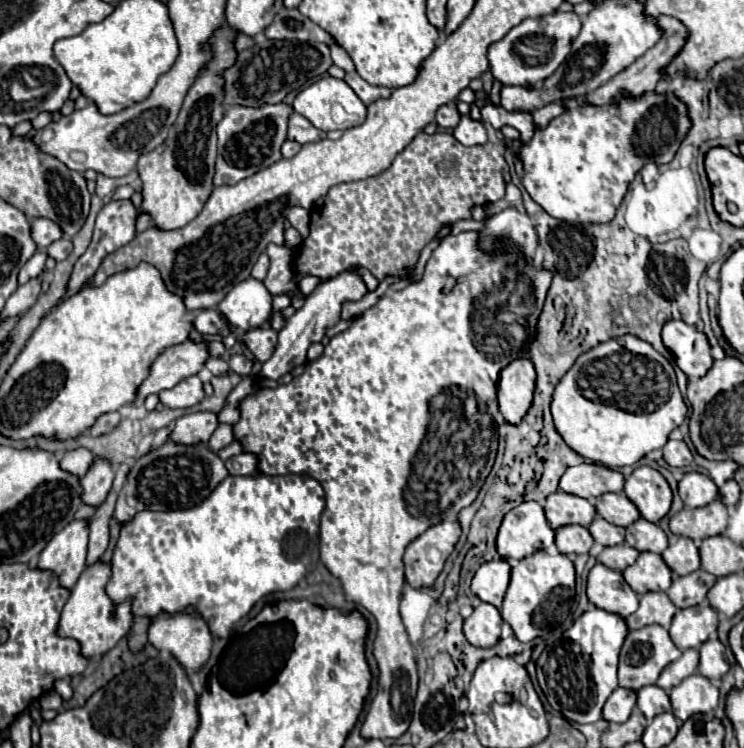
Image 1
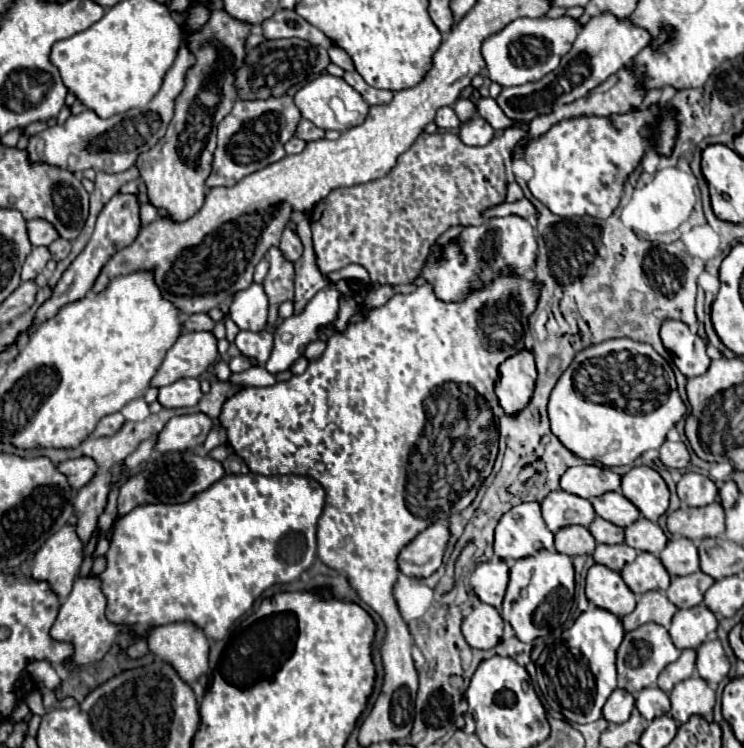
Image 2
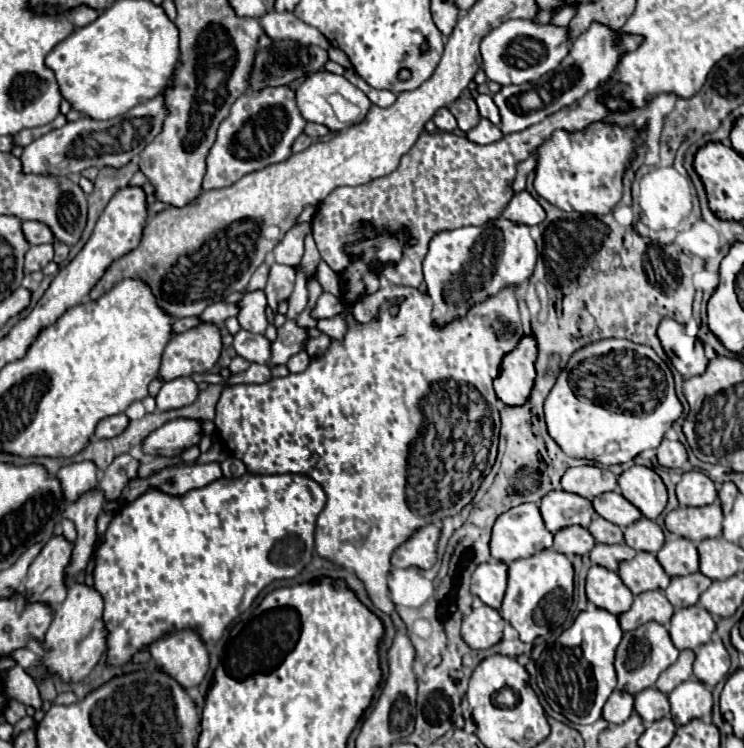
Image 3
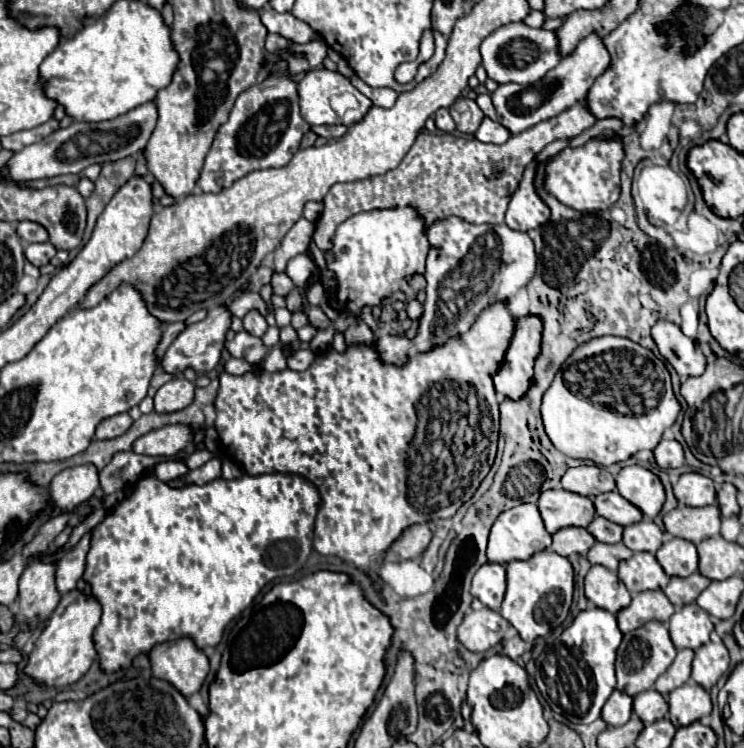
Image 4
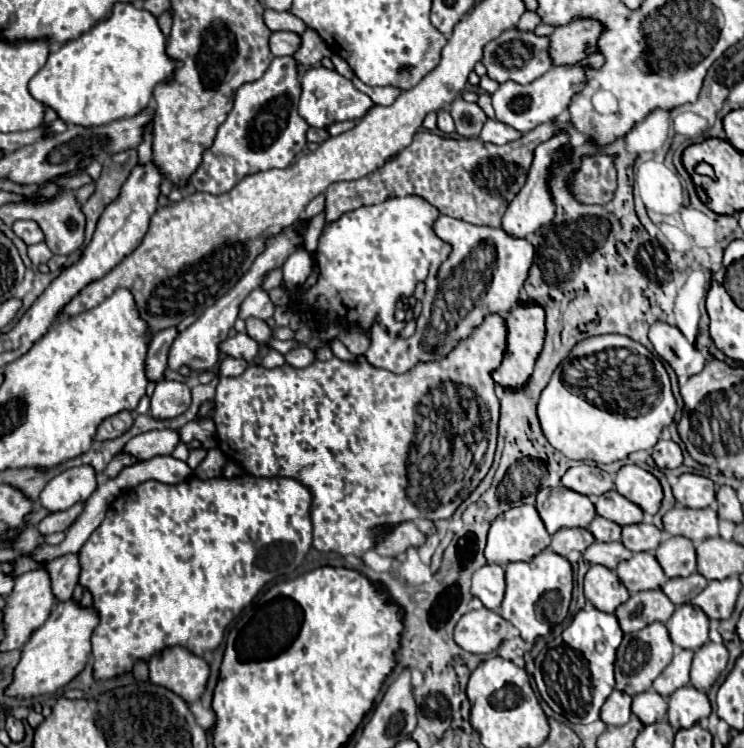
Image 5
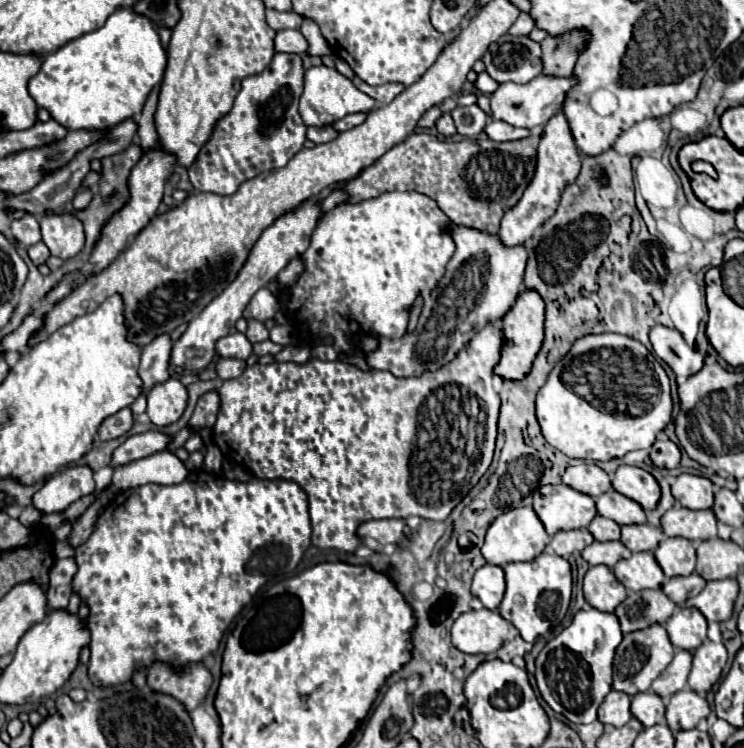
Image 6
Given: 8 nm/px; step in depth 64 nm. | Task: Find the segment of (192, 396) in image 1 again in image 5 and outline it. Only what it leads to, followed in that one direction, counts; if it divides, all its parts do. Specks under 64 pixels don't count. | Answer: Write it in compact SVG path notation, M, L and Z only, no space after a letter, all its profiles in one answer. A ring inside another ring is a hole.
M160 380L150 398L150 412L158 420L176 418L188 406L190 406L190 386L186 382Z

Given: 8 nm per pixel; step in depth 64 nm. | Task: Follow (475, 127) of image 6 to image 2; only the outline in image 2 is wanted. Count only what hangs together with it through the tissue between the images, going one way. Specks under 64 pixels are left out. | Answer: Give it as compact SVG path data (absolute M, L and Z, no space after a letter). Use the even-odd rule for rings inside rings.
M460 98L460 100L454 104L454 112L456 112L456 116L458 116L462 122L466 122L468 118L472 118L472 116L476 114L476 106L474 106L472 100Z

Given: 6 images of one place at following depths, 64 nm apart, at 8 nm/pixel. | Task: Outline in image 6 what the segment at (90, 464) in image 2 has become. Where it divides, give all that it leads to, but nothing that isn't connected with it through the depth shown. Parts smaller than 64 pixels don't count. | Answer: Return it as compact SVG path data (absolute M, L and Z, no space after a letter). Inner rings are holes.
M72 466L52 476L32 498L32 504L44 514L64 512L72 502L96 490L92 470L88 466Z

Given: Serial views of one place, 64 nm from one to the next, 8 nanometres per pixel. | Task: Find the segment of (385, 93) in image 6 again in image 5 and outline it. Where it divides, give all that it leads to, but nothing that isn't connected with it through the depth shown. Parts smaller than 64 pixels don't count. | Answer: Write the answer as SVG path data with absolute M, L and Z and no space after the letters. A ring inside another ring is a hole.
M352 78L352 84L360 90L360 92L364 92L364 94L368 94L370 98L372 98L372 102L374 104L378 104L378 106L390 106L396 98L398 98L398 94L400 94L400 90L398 88L392 88L392 86L384 86L384 88L370 88L370 86L366 86L360 78Z

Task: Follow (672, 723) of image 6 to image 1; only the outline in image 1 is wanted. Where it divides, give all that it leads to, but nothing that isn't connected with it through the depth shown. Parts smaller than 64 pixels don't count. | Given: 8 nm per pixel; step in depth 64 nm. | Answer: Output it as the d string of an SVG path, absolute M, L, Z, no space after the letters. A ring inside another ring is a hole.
M692 674L670 692L672 712L682 722L694 714L706 714L720 702L720 690L706 676Z

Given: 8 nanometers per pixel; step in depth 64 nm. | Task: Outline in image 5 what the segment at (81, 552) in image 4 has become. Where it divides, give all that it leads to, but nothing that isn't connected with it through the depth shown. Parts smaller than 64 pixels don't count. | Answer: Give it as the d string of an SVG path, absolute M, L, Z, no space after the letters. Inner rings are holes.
M66 554L62 558L56 558L50 564L46 564L46 570L50 574L52 592L56 600L70 600L80 574L78 554Z

